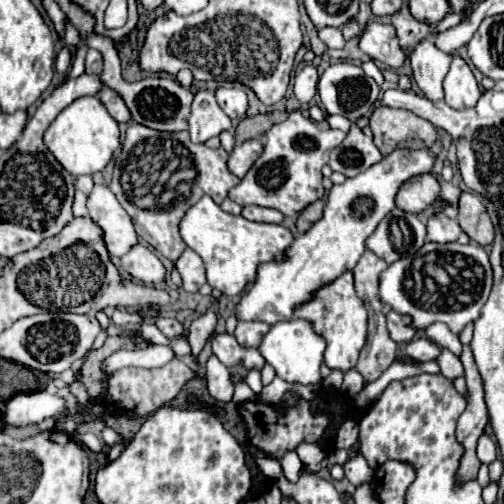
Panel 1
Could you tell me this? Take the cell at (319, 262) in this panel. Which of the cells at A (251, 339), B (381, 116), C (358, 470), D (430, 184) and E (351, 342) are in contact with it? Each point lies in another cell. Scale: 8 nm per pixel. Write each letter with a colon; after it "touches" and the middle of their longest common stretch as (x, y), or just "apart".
A: touches (256, 321)
B: touches (406, 147)
C: apart
D: touches (404, 182)
E: touches (318, 288)

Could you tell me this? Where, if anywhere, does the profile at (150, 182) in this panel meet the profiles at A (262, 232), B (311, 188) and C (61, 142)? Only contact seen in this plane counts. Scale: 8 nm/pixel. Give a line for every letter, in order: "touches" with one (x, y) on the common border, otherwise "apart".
A: touches (187, 209)
B: touches (232, 188)
C: touches (119, 146)

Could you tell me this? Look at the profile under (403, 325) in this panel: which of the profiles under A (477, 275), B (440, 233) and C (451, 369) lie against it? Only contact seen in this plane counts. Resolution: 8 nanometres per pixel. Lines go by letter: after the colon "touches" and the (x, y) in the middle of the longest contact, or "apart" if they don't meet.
A: touches (410, 317)
B: apart
C: apart

